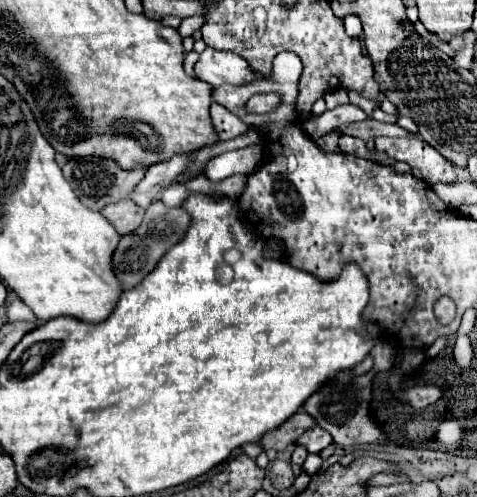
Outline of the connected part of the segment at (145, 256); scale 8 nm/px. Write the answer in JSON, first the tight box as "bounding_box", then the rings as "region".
{"bounding_box":[113,200,191,290],"region":[[[155,200],[147,208],[145,220],[139,226],[139,230],[135,230],[133,234],[121,236],[119,246],[117,246],[115,254],[113,254],[113,266],[115,266],[115,272],[117,272],[119,280],[123,282],[123,288],[125,290],[135,288],[149,274],[149,270],[159,264],[159,258],[163,258],[163,254],[175,242],[179,242],[179,238],[183,238],[183,234],[187,232],[187,226],[191,226],[191,216],[187,214],[187,210],[183,210],[183,208],[167,208],[161,200]]]}

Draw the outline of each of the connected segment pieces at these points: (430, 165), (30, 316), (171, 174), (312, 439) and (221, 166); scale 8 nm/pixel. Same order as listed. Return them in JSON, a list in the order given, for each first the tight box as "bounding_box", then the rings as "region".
[{"bounding_box":[375,136,457,184],"region":[[[421,136],[415,138],[375,138],[375,148],[387,156],[407,162],[413,168],[419,168],[427,184],[455,184],[457,172],[455,166],[445,160],[435,148],[431,148]]]},{"bounding_box":[7,298,37,322],"region":[[[15,298],[15,300],[11,300],[7,304],[7,318],[9,318],[9,322],[15,322],[15,320],[37,320],[35,314],[19,298]]]},{"bounding_box":[129,156,191,208],"region":[[[175,156],[169,162],[161,162],[157,166],[151,166],[147,170],[147,174],[143,176],[143,180],[129,194],[129,200],[141,208],[147,208],[163,188],[173,184],[173,180],[187,168],[189,160],[191,160],[189,156]]]},{"bounding_box":[295,426,333,454],"region":[[[313,426],[311,430],[303,432],[295,444],[297,444],[297,446],[305,446],[311,454],[319,454],[319,452],[321,452],[323,448],[327,448],[331,442],[333,442],[333,438],[331,438],[331,434],[327,434],[327,430],[319,428],[319,426]]]},{"bounding_box":[207,146,263,182],"region":[[[249,146],[243,150],[235,150],[235,152],[225,152],[209,160],[207,178],[213,182],[219,182],[233,174],[251,174],[253,170],[257,170],[259,164],[263,164],[261,146]]]}]

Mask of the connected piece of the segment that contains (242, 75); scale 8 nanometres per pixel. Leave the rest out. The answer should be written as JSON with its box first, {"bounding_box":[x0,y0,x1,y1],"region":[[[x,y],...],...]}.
{"bounding_box":[195,48,257,88],"region":[[[215,48],[203,50],[199,62],[195,64],[195,74],[213,88],[221,84],[239,86],[239,82],[253,82],[257,78],[257,74],[241,56],[233,52],[219,52]]]}

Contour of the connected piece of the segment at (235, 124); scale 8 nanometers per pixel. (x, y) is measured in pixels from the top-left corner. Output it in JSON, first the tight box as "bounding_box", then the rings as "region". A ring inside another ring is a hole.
{"bounding_box":[211,104,249,140],"region":[[[217,104],[211,106],[211,118],[213,118],[213,126],[221,140],[243,136],[249,130],[249,126],[241,118],[231,114],[229,110],[223,110],[223,106],[217,106]]]}

